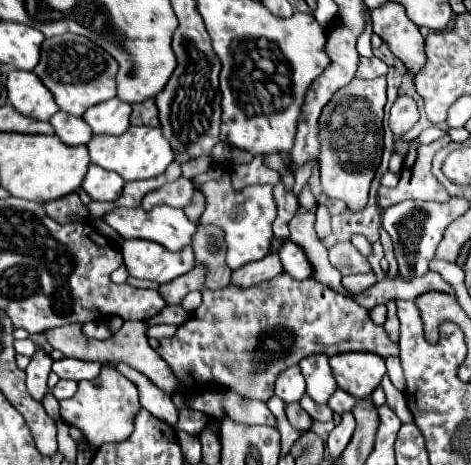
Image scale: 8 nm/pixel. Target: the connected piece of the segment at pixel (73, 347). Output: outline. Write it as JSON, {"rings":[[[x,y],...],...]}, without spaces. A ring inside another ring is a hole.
{"rings":[[[124,321],[120,333],[116,333],[114,337],[110,339],[104,339],[104,341],[92,341],[92,339],[86,339],[80,331],[82,325],[64,325],[64,327],[54,327],[54,329],[48,329],[44,331],[48,343],[62,351],[64,357],[72,357],[72,359],[80,359],[80,361],[98,361],[98,363],[126,363],[134,369],[138,369],[140,373],[148,375],[156,385],[160,385],[164,391],[172,393],[172,389],[178,385],[176,377],[172,377],[170,373],[170,367],[166,365],[166,361],[160,359],[160,355],[148,345],[148,339],[146,339],[146,323],[144,321]]]}

